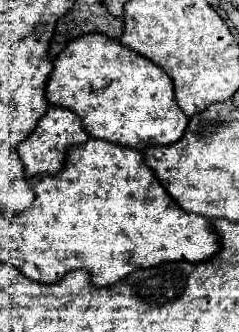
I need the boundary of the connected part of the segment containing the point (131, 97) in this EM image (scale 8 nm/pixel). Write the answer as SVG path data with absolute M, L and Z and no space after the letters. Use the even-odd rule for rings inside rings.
M102 33L82 35L66 45L48 77L46 99L74 111L90 137L132 149L170 145L188 127L188 117L176 103L172 79L150 59Z

